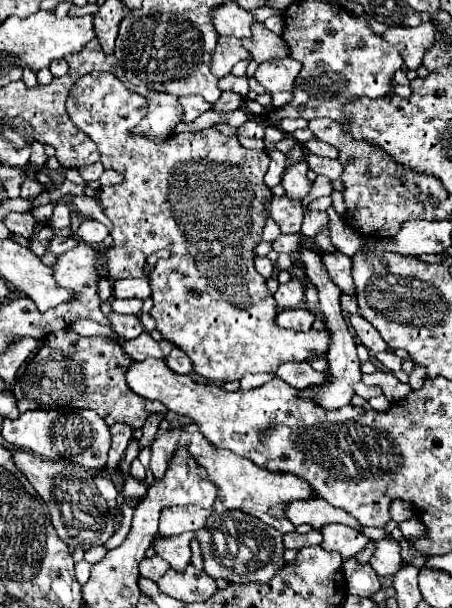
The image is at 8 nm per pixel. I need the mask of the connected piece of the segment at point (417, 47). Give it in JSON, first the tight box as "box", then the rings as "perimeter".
{"box":[382,21,434,69],"perimeter":[[[424,21],[418,27],[394,27],[388,29],[382,37],[390,43],[402,43],[402,59],[408,69],[416,69],[422,63],[426,49],[434,45],[434,23]]]}

